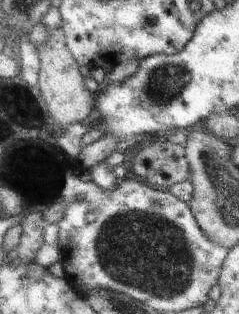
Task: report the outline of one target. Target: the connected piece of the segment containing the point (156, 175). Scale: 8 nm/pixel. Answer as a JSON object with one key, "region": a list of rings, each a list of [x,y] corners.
{"region":[[[169,140],[156,141],[138,150],[130,170],[151,188],[165,191],[190,177],[184,145]]]}

